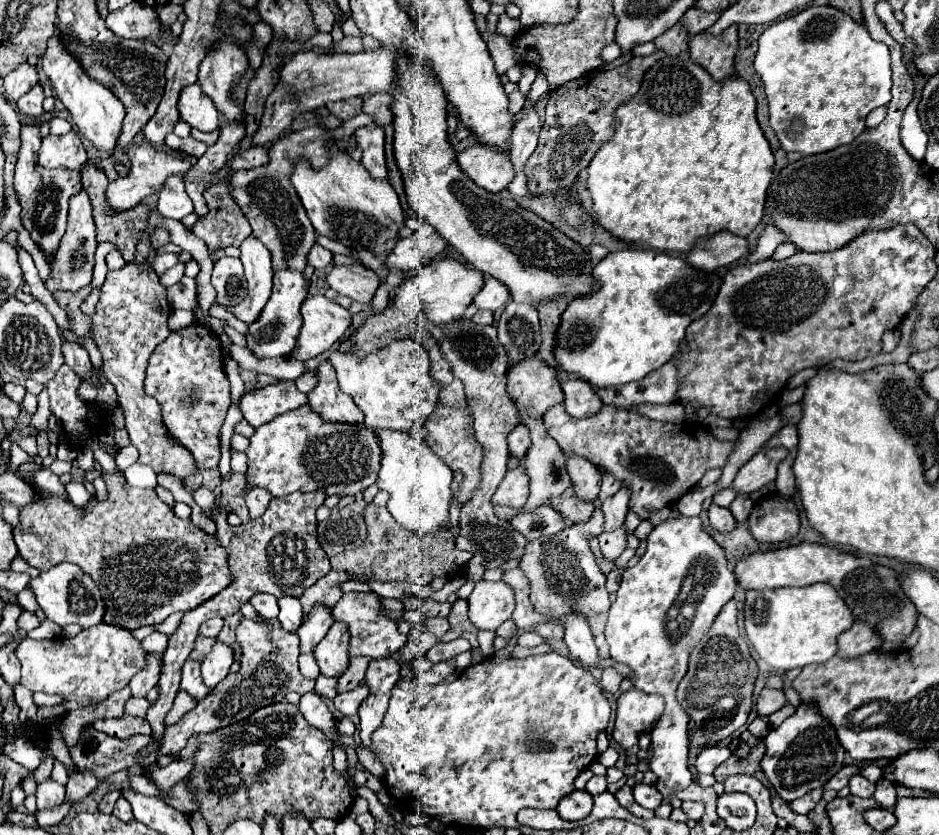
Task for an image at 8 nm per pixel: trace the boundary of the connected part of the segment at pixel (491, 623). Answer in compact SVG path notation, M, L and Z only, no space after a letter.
M479 580L469 596L469 620L475 628L495 630L515 608L513 590L505 582L487 582Z

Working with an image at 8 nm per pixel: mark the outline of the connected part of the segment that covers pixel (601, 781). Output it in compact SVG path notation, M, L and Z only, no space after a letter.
M593 776L593 778L587 782L585 790L587 790L591 796L603 794L603 792L607 790L607 780L605 780L605 776Z

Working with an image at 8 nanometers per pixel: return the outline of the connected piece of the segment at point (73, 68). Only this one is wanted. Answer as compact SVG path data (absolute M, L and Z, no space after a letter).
M53 36L49 40L47 52L41 56L41 66L47 74L47 78L51 80L59 100L69 110L79 134L85 136L101 154L115 154L115 146L121 136L123 118L125 118L123 102L113 92L109 92L105 86L101 86L99 82L93 82L81 70L77 60L71 54L67 54L67 50L61 46L59 36Z

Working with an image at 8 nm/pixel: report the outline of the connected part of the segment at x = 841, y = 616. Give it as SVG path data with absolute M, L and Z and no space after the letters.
M831 584L805 588L749 590L745 602L745 630L757 654L775 670L791 670L807 664L821 664L837 654L837 636L855 622L853 612Z

